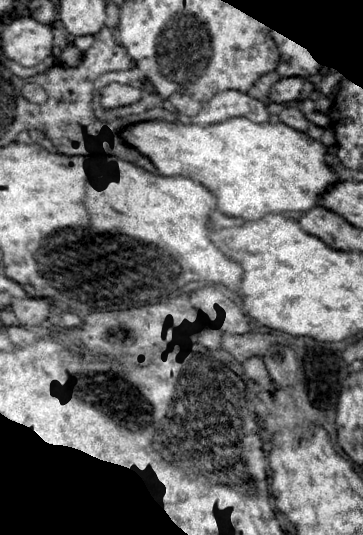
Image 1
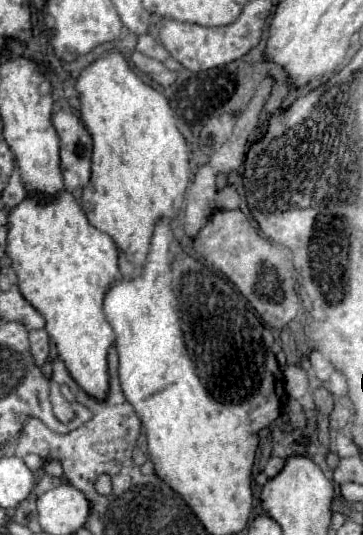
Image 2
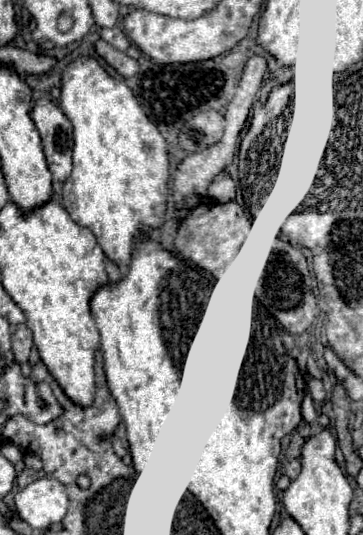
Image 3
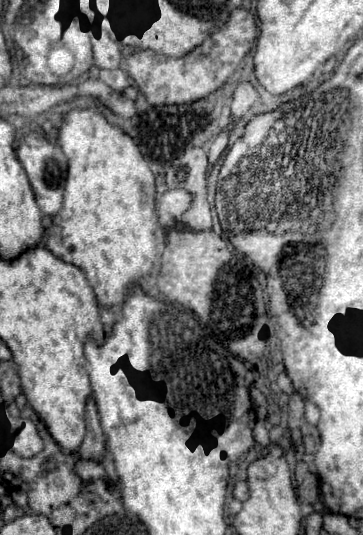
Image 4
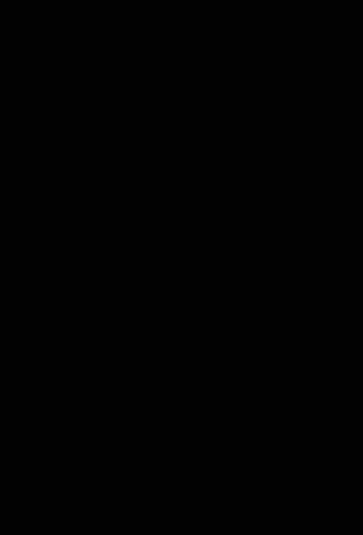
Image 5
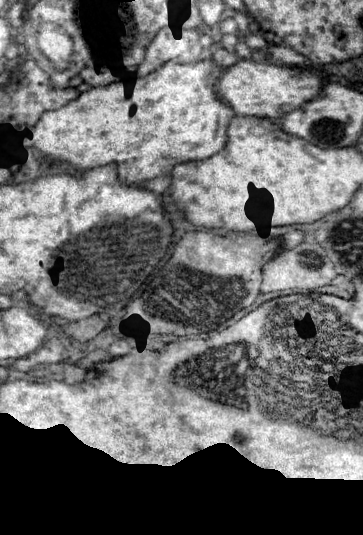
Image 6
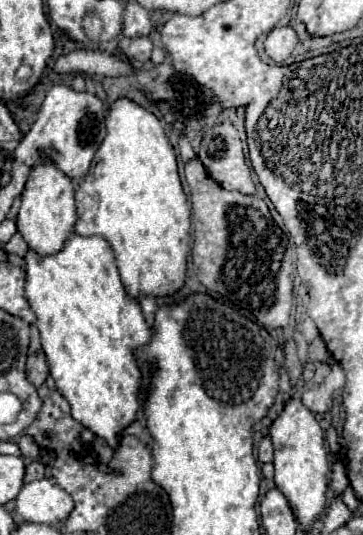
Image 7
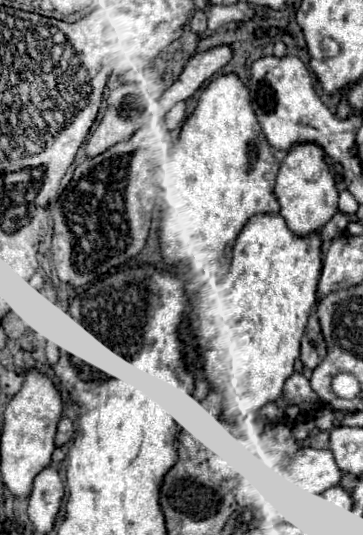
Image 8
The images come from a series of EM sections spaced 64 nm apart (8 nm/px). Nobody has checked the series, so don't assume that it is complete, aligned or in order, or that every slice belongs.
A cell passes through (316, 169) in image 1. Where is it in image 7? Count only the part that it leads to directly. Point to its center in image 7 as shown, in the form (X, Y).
(90, 330)

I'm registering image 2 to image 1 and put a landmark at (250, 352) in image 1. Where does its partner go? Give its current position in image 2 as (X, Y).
(220, 166)

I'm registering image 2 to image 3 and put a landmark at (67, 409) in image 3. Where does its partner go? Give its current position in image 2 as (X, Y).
(85, 414)

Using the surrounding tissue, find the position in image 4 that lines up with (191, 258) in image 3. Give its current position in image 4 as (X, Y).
(175, 294)

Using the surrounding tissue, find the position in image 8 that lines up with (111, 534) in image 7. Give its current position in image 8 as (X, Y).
(220, 512)

